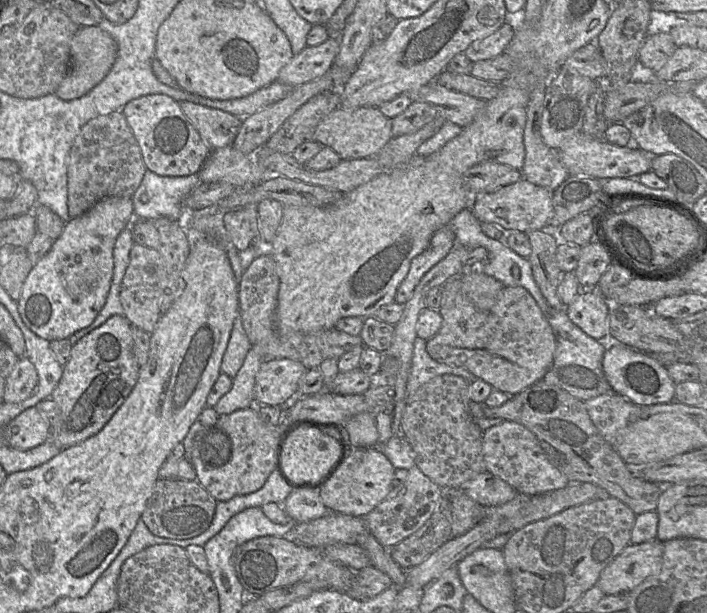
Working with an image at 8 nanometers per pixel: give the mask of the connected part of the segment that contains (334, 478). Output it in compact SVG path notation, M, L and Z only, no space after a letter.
M379 447L351 448L341 466L318 488L323 504L330 512L363 518L392 490L395 468Z

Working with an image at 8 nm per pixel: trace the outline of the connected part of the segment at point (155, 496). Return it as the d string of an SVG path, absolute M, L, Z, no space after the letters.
M158 479L141 519L153 535L171 539L190 539L209 528L217 502L197 480Z

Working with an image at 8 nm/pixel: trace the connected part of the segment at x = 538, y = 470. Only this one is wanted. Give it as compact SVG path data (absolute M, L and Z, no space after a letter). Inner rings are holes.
M504 420L487 429L482 438L486 471L500 477L523 495L538 495L565 487L569 480L544 454L535 435L523 425Z

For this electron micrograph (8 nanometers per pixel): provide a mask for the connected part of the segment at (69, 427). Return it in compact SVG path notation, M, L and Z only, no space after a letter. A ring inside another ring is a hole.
M113 315L72 346L70 359L50 397L61 411L58 426L51 428L51 440L61 449L97 434L129 396L140 369L133 345L132 324L124 315Z

